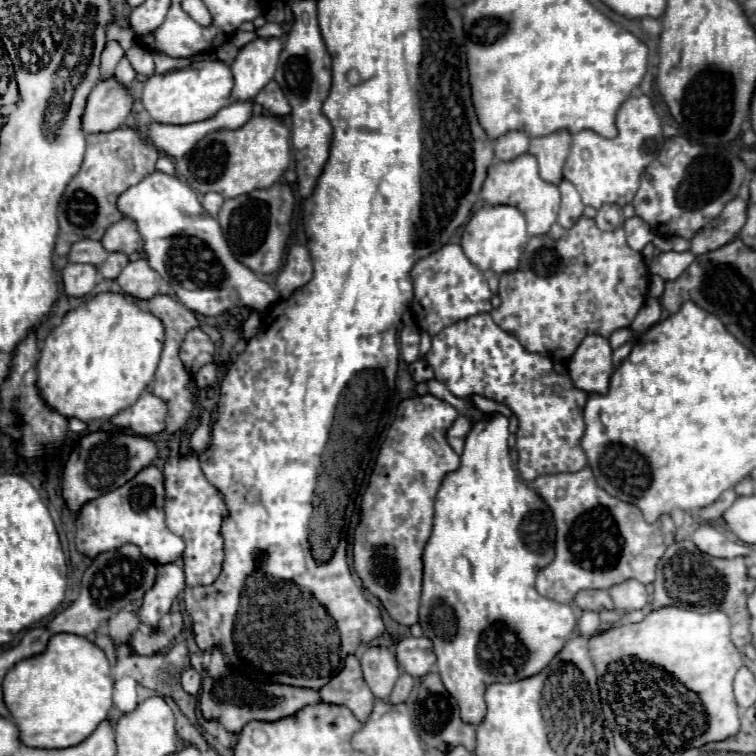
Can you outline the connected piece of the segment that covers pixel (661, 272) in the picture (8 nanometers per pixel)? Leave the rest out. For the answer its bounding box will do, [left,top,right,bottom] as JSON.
[650,251,694,281]

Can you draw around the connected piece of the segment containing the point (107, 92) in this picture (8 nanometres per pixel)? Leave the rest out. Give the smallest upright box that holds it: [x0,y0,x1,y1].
[82,79,134,135]

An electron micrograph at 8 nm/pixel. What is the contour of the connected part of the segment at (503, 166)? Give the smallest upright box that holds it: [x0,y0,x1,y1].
[482,153,560,235]

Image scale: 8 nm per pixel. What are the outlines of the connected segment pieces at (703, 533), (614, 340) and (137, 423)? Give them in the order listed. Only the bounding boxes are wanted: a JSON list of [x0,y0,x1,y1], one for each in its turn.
[[692,525,750,559],[610,329,632,349],[110,391,166,437]]

